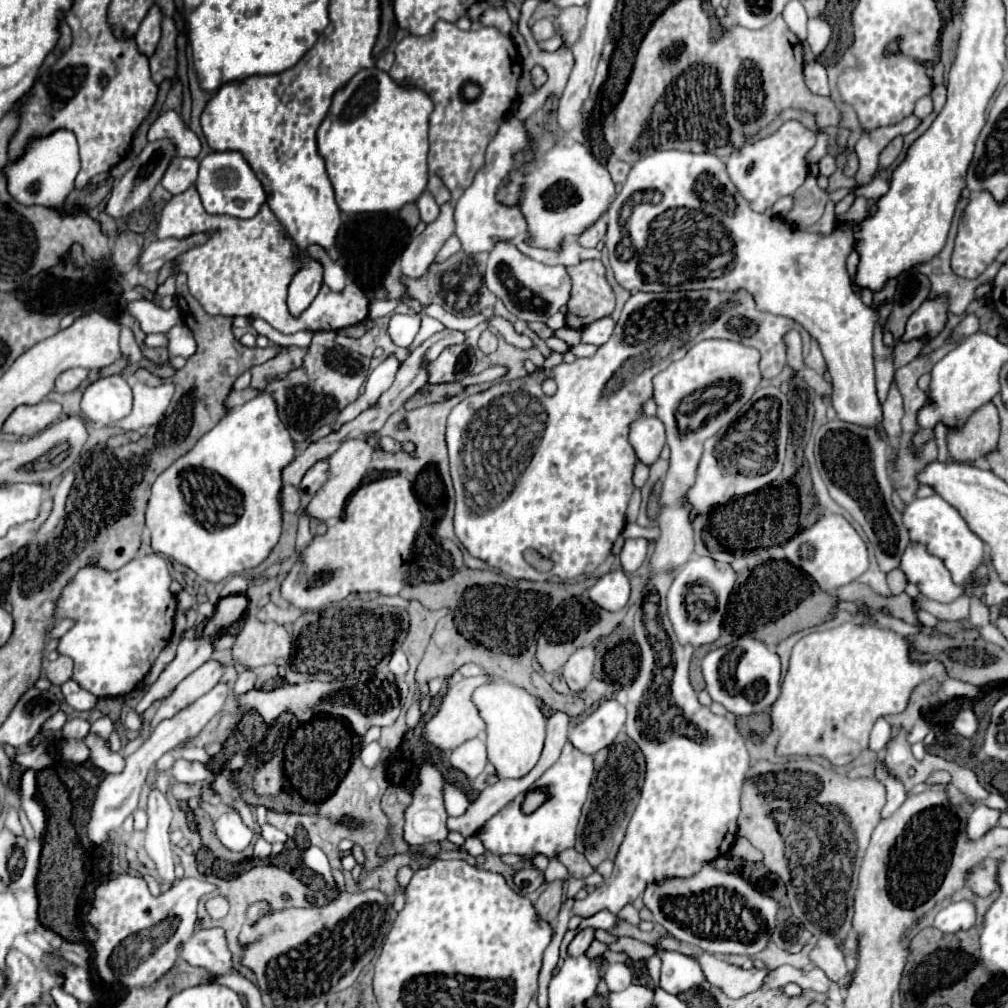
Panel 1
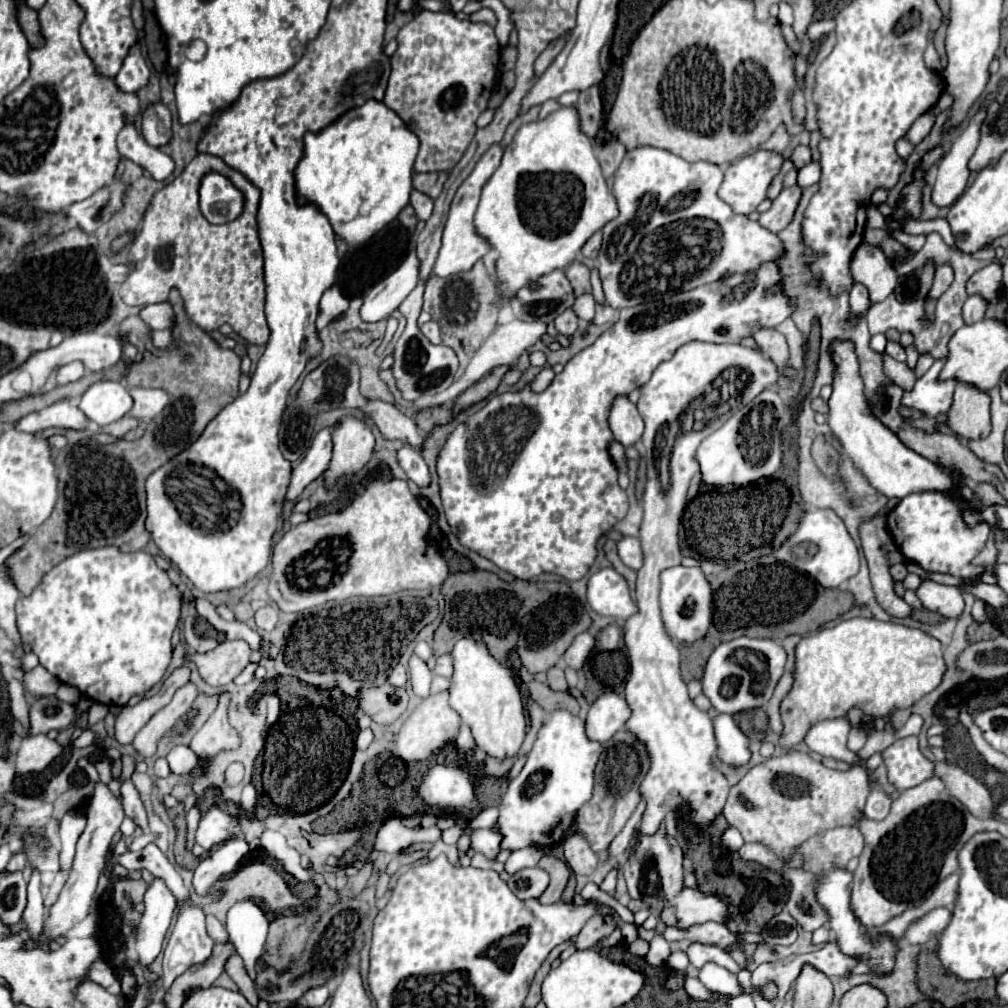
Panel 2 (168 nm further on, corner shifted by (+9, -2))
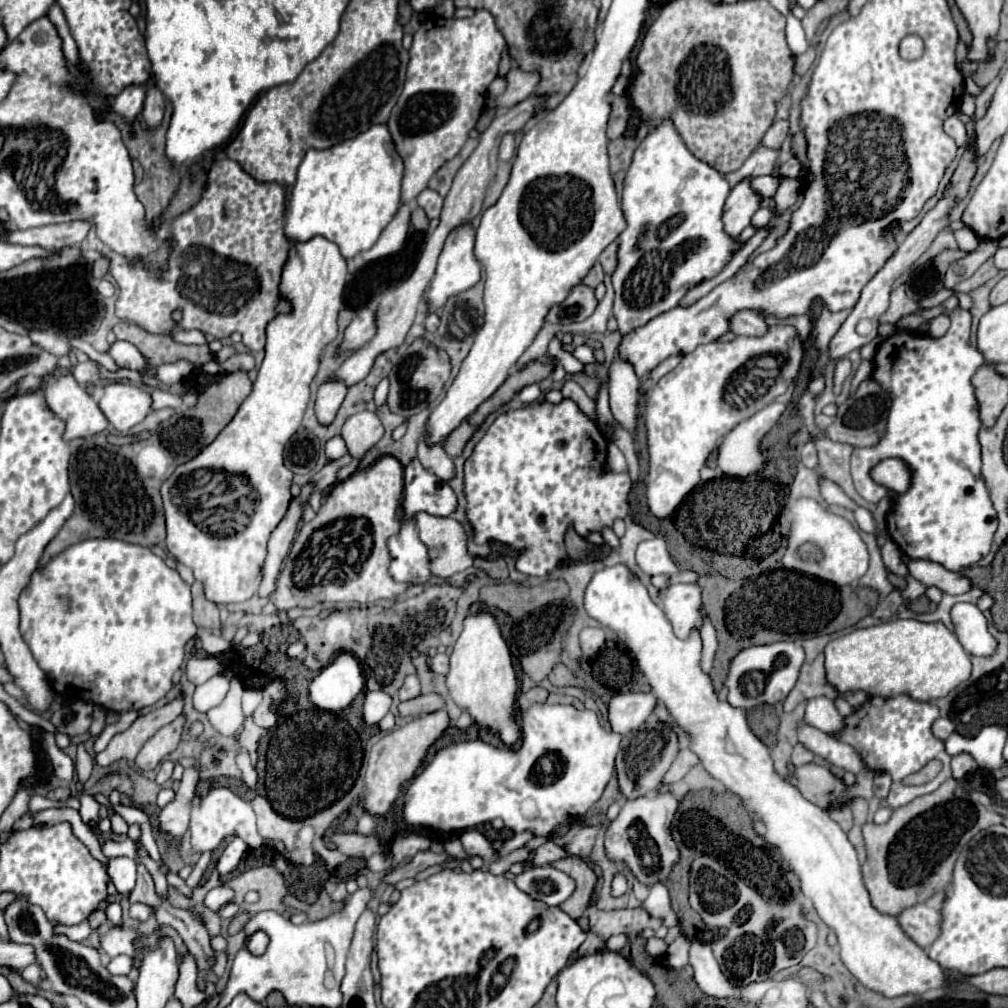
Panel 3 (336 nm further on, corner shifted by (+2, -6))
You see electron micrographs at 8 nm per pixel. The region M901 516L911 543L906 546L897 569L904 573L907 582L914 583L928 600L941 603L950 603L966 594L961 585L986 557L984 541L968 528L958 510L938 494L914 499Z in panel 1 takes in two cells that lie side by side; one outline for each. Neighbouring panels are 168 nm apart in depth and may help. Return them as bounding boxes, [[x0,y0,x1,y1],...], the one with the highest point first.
[[901,494,987,585],[899,542,967,603]]

